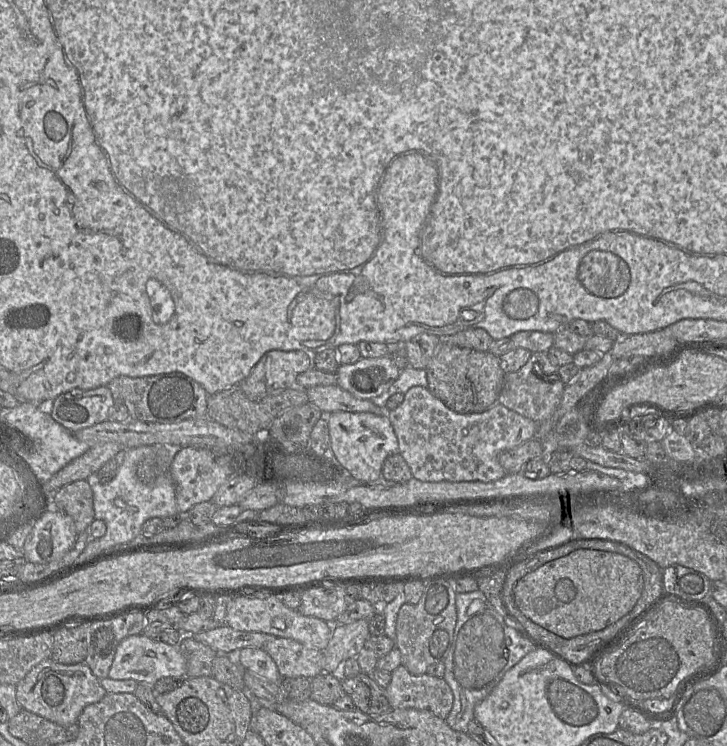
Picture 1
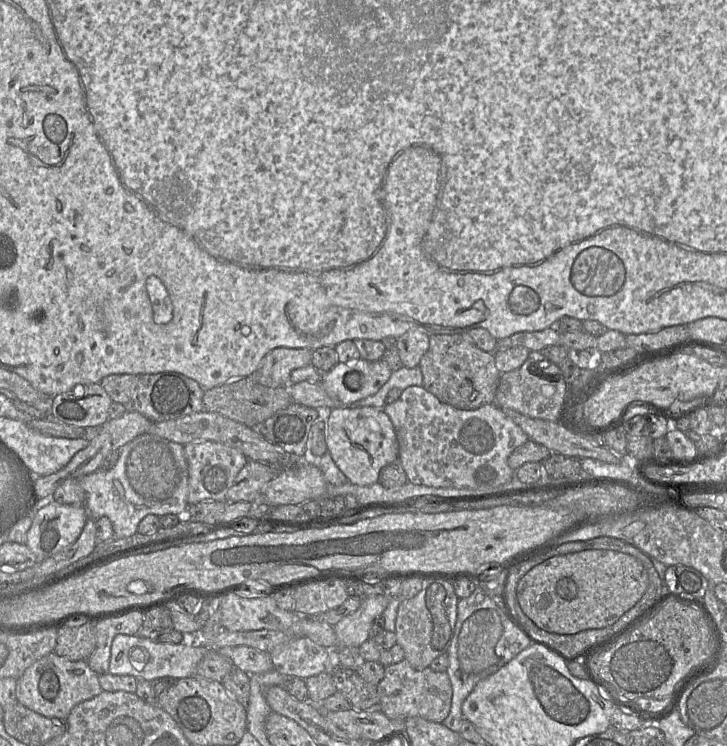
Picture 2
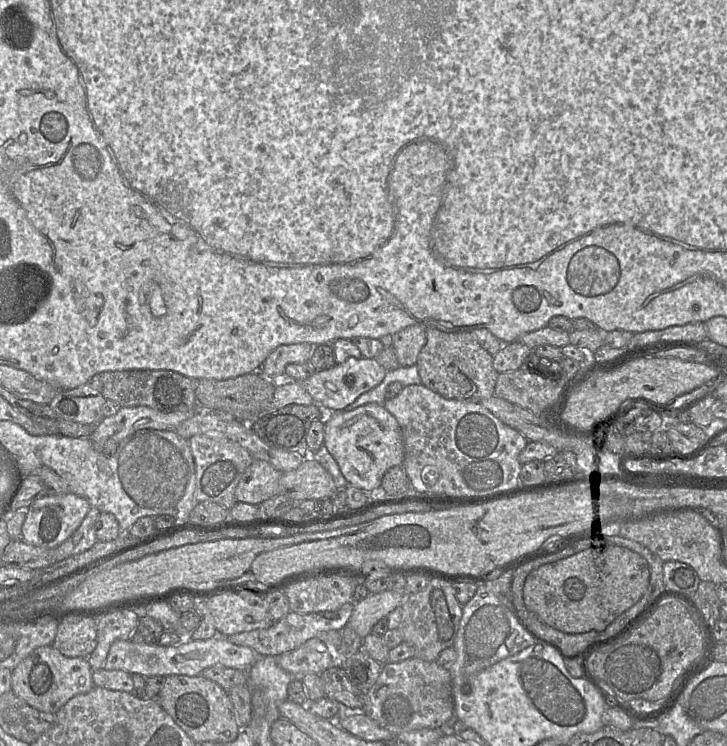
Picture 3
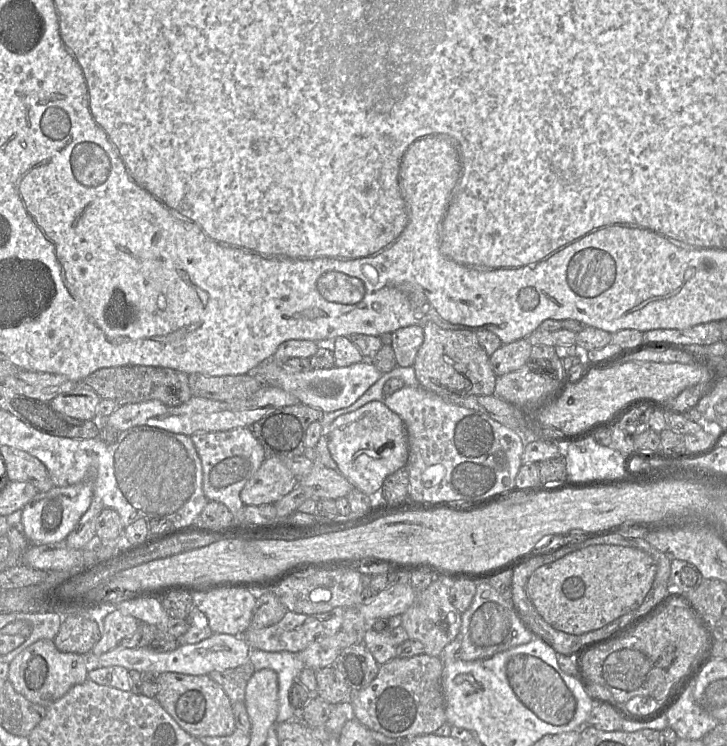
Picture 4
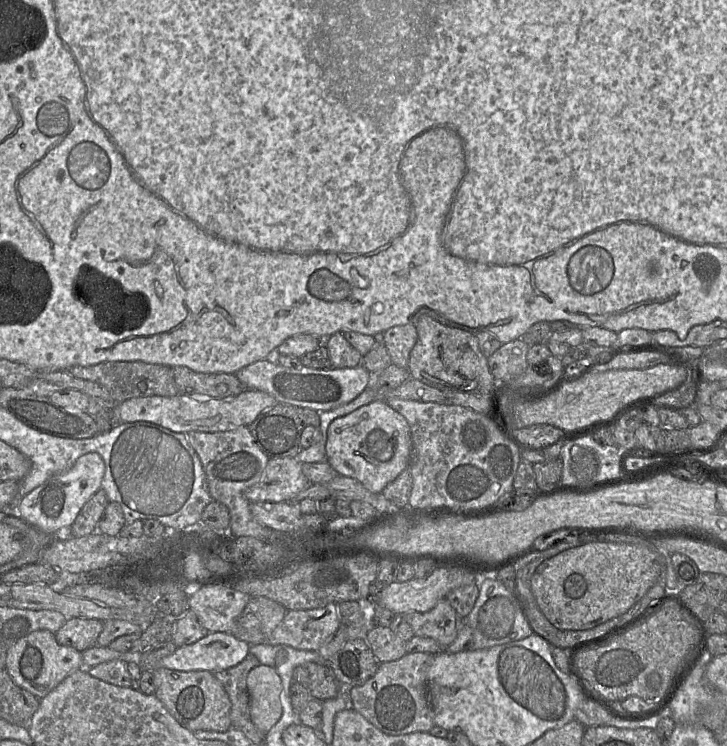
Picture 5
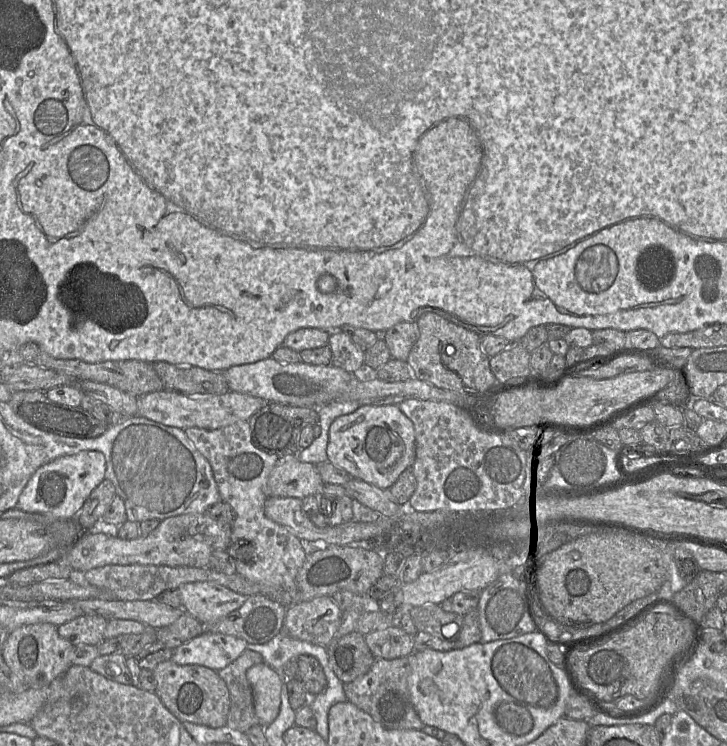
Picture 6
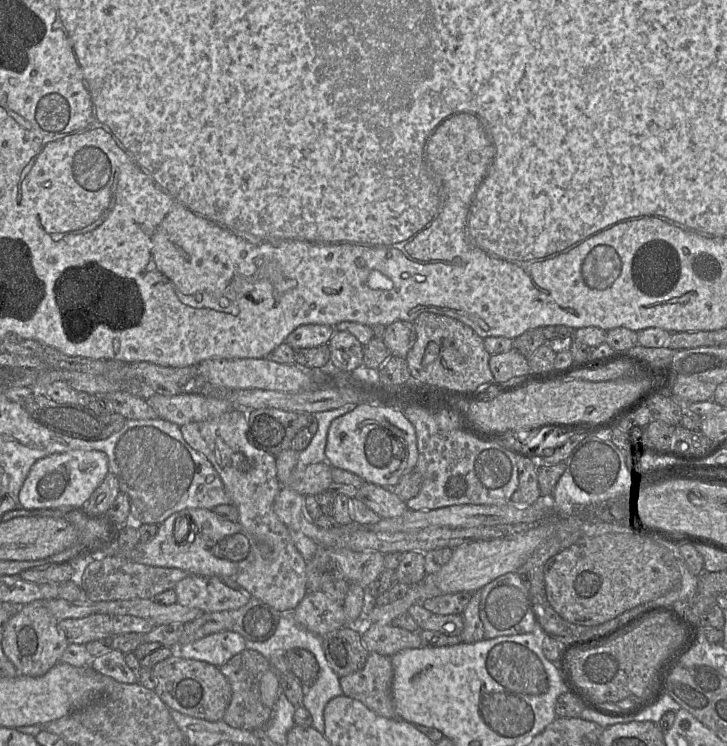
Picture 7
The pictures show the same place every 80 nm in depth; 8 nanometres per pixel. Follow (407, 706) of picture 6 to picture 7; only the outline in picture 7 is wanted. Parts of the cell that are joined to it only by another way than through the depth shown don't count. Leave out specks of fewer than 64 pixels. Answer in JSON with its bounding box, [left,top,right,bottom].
[340,653,397,719]

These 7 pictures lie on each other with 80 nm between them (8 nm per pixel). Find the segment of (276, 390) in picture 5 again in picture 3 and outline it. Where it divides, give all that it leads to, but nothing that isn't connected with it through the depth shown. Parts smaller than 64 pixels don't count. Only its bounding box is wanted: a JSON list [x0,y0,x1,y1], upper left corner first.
[301,358,387,410]

